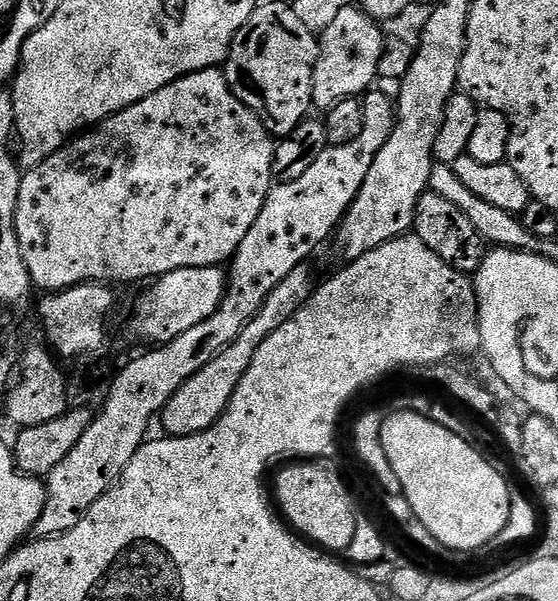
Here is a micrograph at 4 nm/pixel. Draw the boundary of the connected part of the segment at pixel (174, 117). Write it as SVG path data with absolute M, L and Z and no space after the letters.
M217 67L190 72L156 90L156 94L148 94L148 98L101 120L89 130L73 137L56 154L29 169L22 177L20 198L16 202L16 238L20 242L20 254L24 254L33 287L43 288L43 293L46 294L57 294L66 288L75 288L78 284L113 282L118 285L130 284L133 280L150 282L172 270L217 268L225 265L234 259L240 242L244 242L248 230L252 230L252 222L260 218L260 210L275 183L275 147L275 137L267 130L266 123L236 96L226 81L225 71Z

